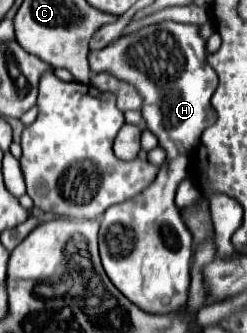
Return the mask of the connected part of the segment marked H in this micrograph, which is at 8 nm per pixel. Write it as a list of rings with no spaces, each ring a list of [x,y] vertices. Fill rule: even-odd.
[[[163,21],[121,37],[105,49],[89,51],[89,65],[93,73],[109,71],[137,87],[143,95],[141,113],[147,121],[147,129],[141,134],[141,149],[150,151],[158,145],[159,139],[159,145],[167,151],[167,159],[155,183],[139,197],[113,205],[103,215],[99,251],[105,273],[129,301],[147,313],[181,309],[189,289],[193,235],[175,207],[175,191],[189,173],[191,149],[201,141],[203,129],[217,117],[211,107],[217,73],[207,63],[205,39],[199,35],[199,25]]]

